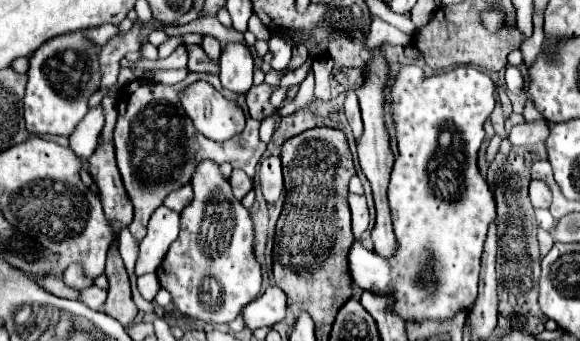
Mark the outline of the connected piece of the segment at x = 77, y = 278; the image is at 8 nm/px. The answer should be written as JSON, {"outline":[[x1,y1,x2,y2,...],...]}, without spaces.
{"outline":[[68,267,68,269,64,271,64,277,62,277,62,279,66,281,66,285,76,287,76,289,84,289,84,287,94,285,94,279,88,281,88,277,84,277,84,271,82,271,80,267]]}

